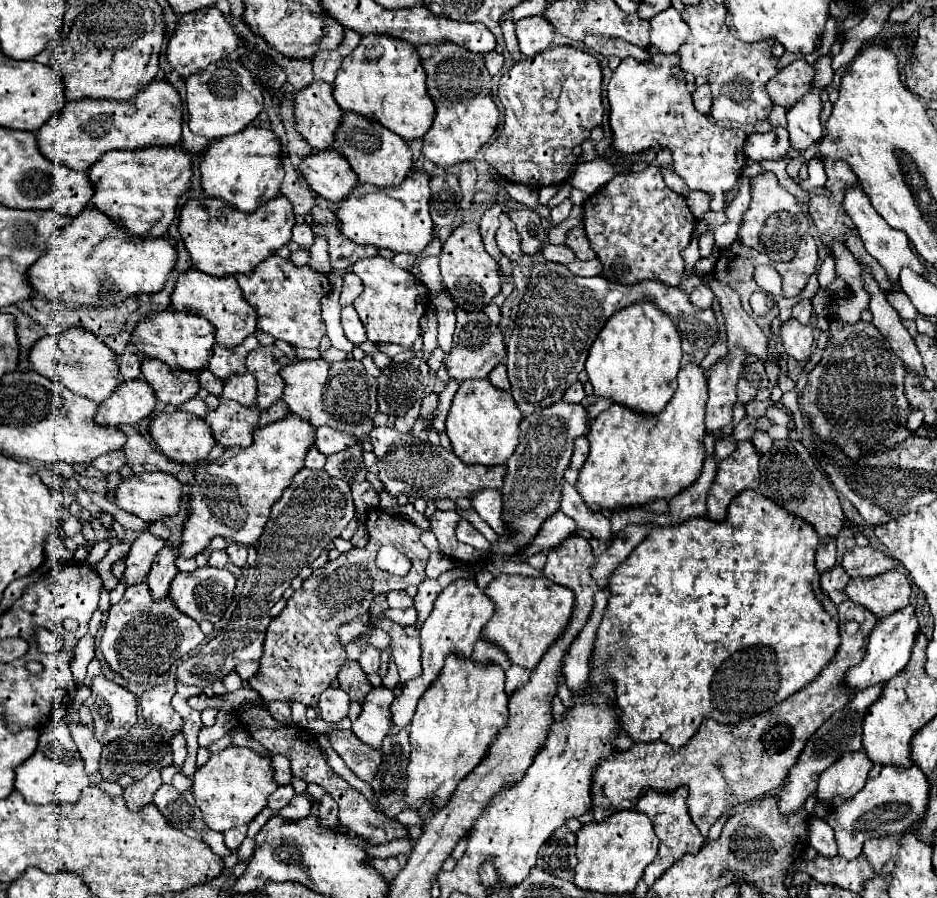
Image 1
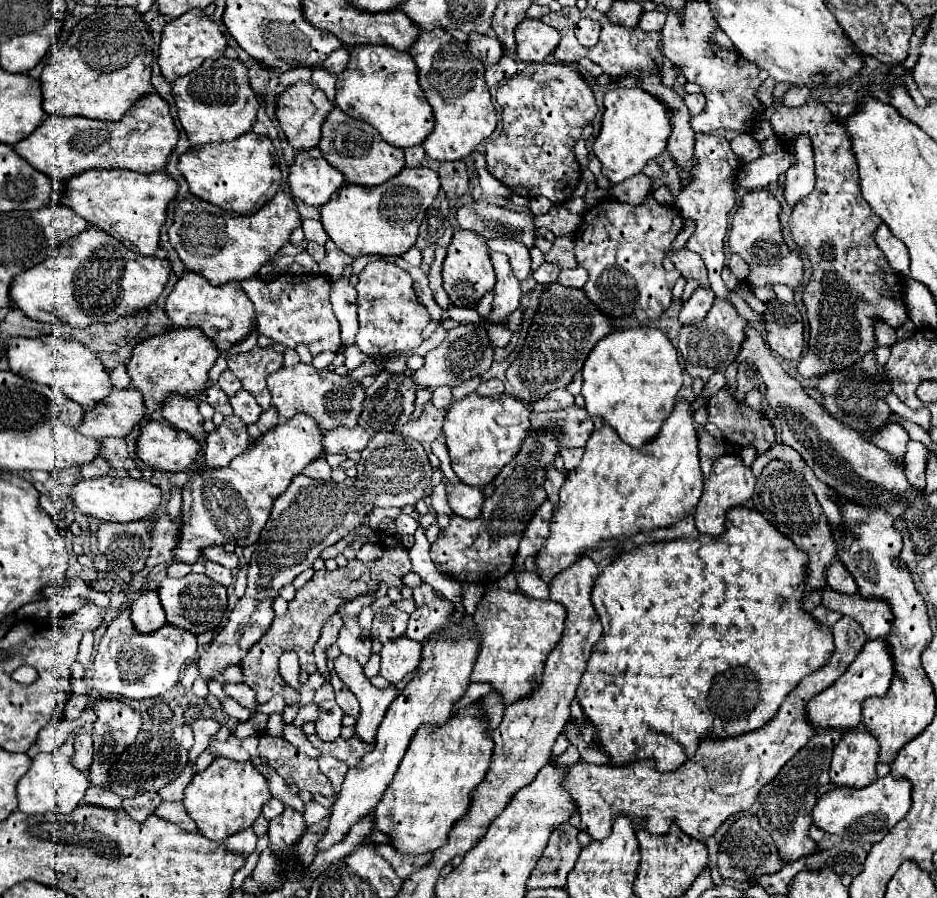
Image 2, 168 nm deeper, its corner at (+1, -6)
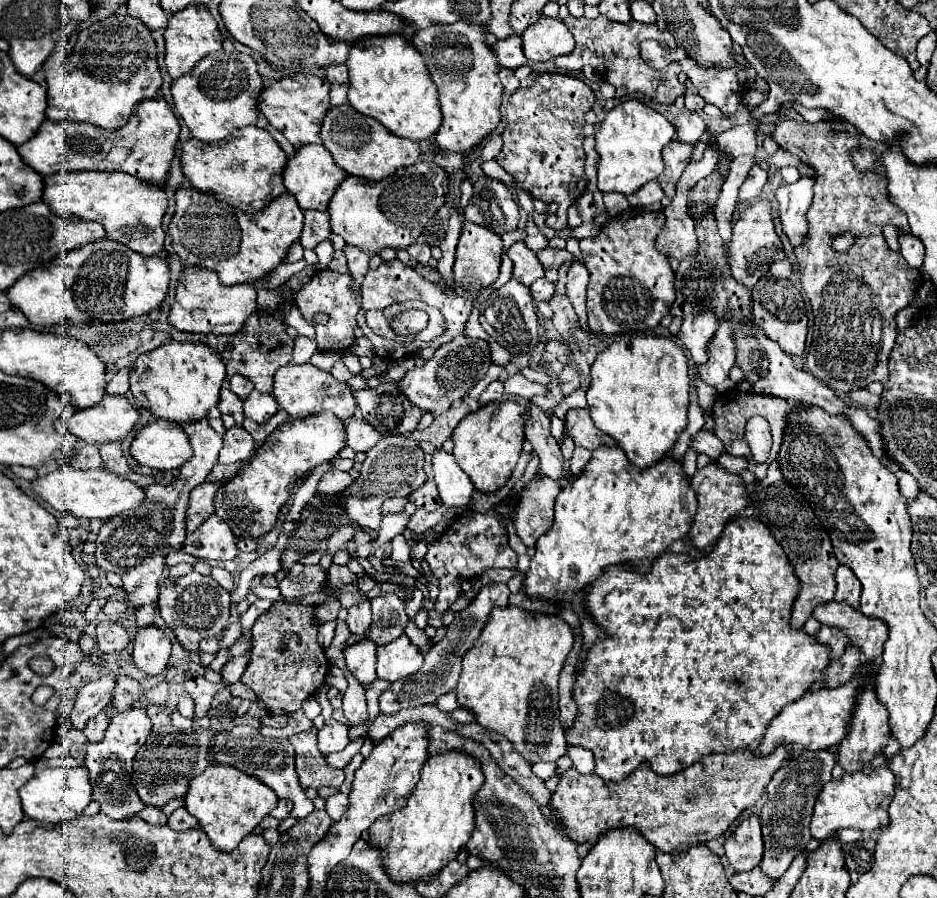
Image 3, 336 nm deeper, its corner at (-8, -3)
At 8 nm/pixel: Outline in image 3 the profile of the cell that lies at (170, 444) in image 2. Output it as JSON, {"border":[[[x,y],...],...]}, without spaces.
{"border":[[[155,420],[141,428],[131,442],[131,456],[141,466],[171,470],[193,456],[191,442],[177,422]]]}

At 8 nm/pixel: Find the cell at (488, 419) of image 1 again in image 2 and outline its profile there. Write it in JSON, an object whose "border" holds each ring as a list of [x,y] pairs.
{"border":[[[470,393],[466,399],[456,401],[450,407],[442,429],[456,477],[470,487],[482,489],[490,485],[502,467],[508,465],[520,451],[528,427],[530,411],[512,395],[504,393],[500,397],[478,397],[476,393]]]}

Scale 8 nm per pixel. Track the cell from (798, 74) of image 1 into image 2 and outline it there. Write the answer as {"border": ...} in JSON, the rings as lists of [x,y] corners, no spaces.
{"border":[[[806,103],[798,109],[788,109],[786,105],[780,105],[770,117],[770,125],[774,129],[774,135],[786,147],[794,145],[794,139],[800,135],[806,135],[812,141],[814,163],[816,163],[816,185],[812,193],[794,207],[788,227],[790,227],[794,243],[812,263],[812,277],[808,279],[808,285],[804,287],[804,293],[802,293],[808,325],[810,325],[810,331],[808,331],[810,337],[806,343],[806,353],[802,355],[798,363],[798,373],[806,379],[822,377],[830,371],[842,371],[854,365],[856,361],[860,361],[864,355],[868,355],[870,351],[878,347],[874,339],[876,321],[884,321],[894,329],[904,325],[908,315],[906,315],[904,299],[900,295],[902,279],[892,279],[894,271],[874,241],[874,233],[880,225],[880,217],[872,213],[870,205],[864,201],[860,193],[858,161],[852,153],[850,135],[845,127],[837,124],[836,117],[822,103]]]}

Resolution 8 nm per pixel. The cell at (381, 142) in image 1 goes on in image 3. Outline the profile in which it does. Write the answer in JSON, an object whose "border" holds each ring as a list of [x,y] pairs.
{"border":[[[349,104],[329,110],[321,126],[321,138],[339,168],[343,168],[347,174],[365,178],[369,182],[383,180],[391,176],[395,170],[415,164],[421,156],[417,142],[395,138],[393,134],[389,134],[389,130],[385,130],[385,126],[381,126],[381,122],[353,110],[353,106]]]}

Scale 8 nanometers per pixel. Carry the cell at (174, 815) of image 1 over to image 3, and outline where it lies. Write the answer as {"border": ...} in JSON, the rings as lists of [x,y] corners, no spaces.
{"border":[[[181,806],[177,808],[171,816],[169,816],[169,822],[167,822],[173,830],[189,830],[189,828],[199,828],[199,820],[195,816],[189,816],[187,808]]]}

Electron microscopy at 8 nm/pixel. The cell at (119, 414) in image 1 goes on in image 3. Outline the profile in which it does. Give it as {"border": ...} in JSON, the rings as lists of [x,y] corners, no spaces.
{"border":[[[107,394],[97,406],[77,410],[71,418],[61,420],[59,430],[75,434],[77,438],[81,438],[87,444],[105,444],[105,442],[125,440],[125,436],[129,436],[129,432],[133,432],[137,428],[139,420],[141,420],[141,412],[133,406],[133,402],[127,396]]]}

